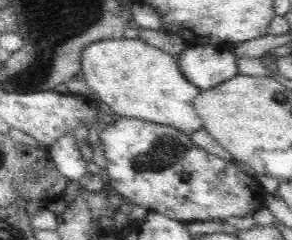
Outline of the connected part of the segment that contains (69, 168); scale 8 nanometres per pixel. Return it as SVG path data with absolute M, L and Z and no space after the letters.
M61 135L59 141L55 141L55 145L51 145L49 152L57 171L63 177L68 180L81 181L87 173L87 162L74 143L75 140L72 135Z

